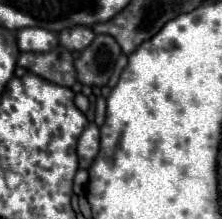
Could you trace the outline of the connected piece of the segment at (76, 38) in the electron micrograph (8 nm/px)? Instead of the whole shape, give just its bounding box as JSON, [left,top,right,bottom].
[60,26,94,50]

